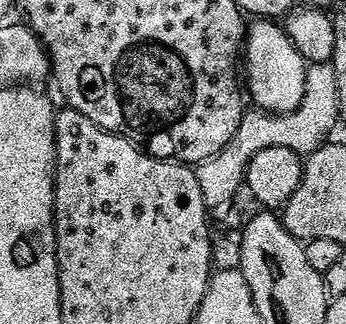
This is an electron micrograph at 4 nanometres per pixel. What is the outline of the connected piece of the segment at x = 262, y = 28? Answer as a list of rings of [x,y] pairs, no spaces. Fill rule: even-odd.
[[[272,20],[253,21],[246,30],[246,90],[259,109],[270,114],[292,114],[306,96],[309,63],[294,48],[287,29]]]

